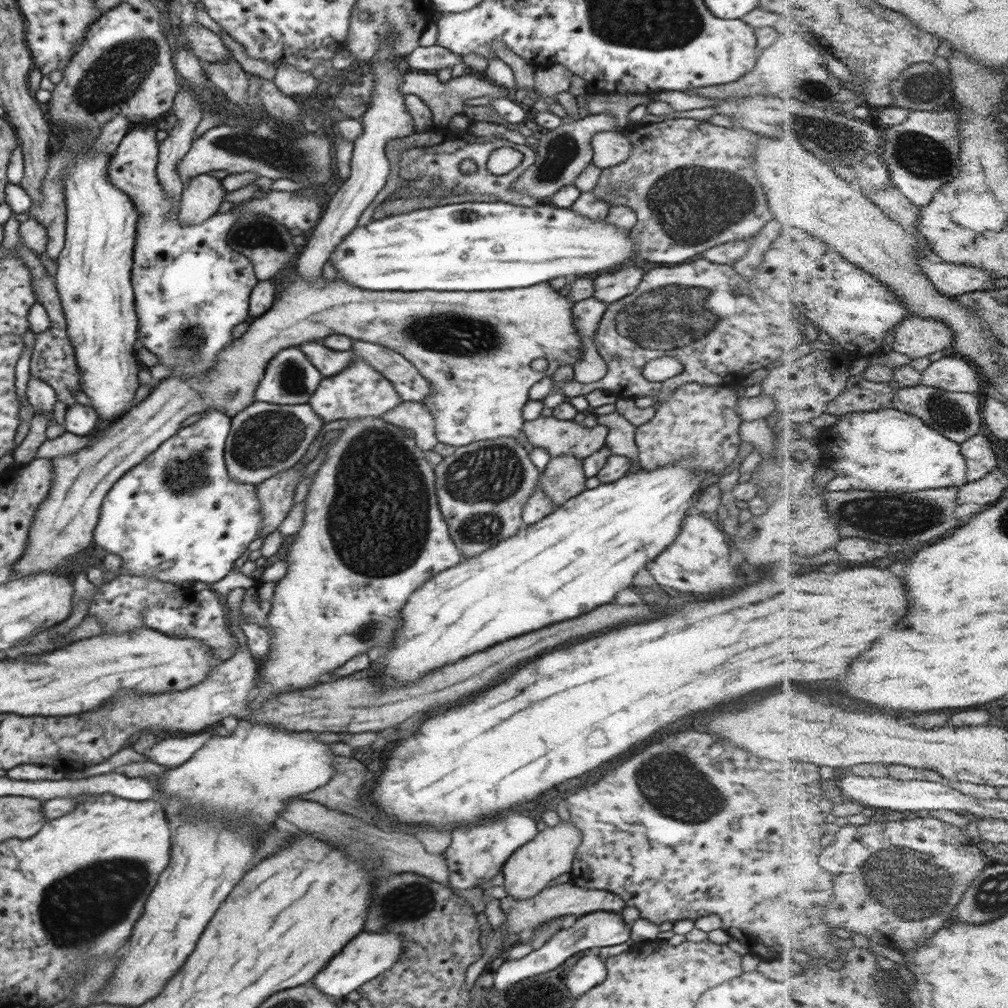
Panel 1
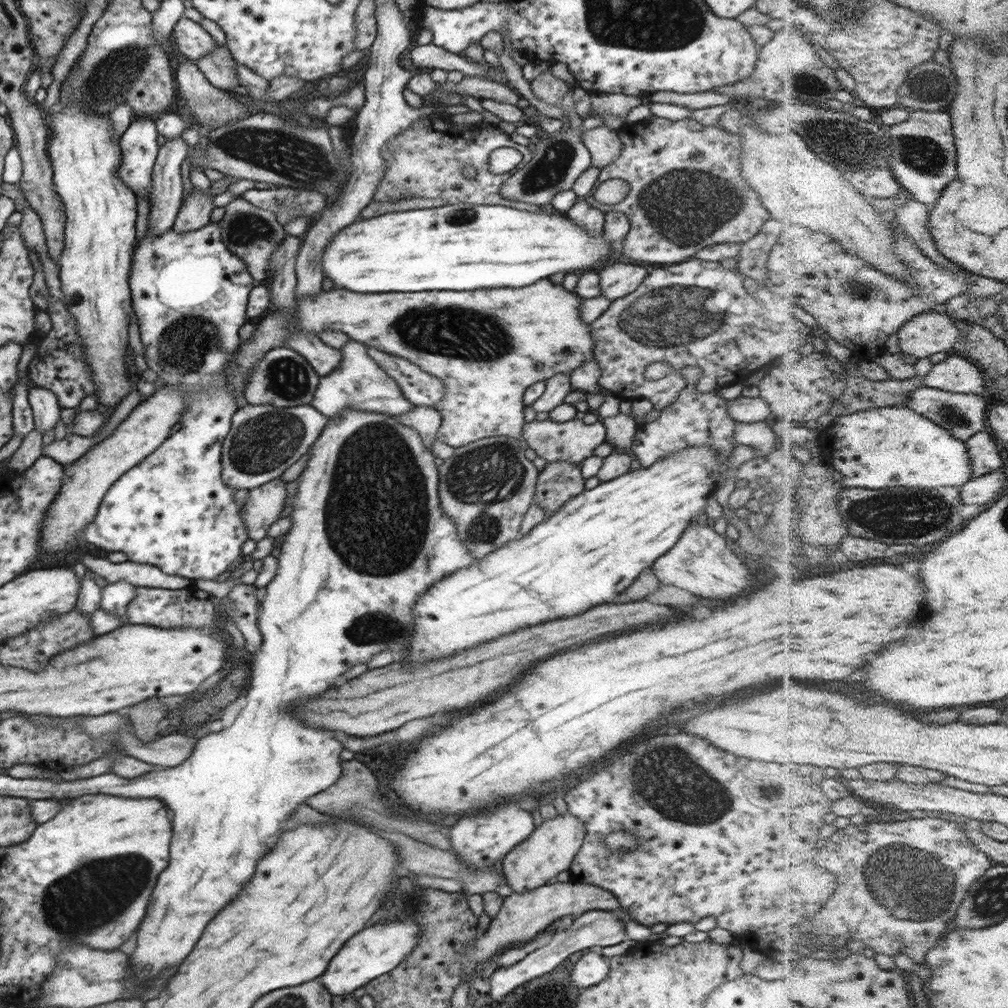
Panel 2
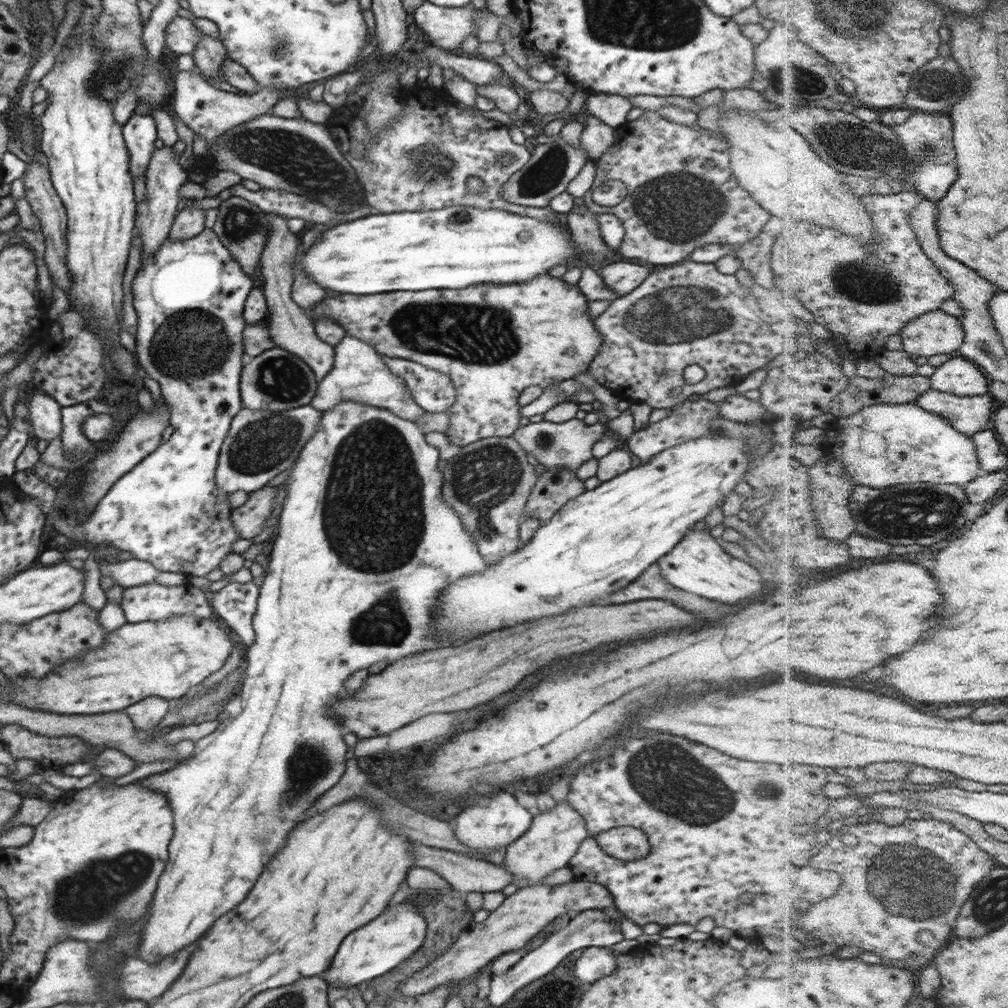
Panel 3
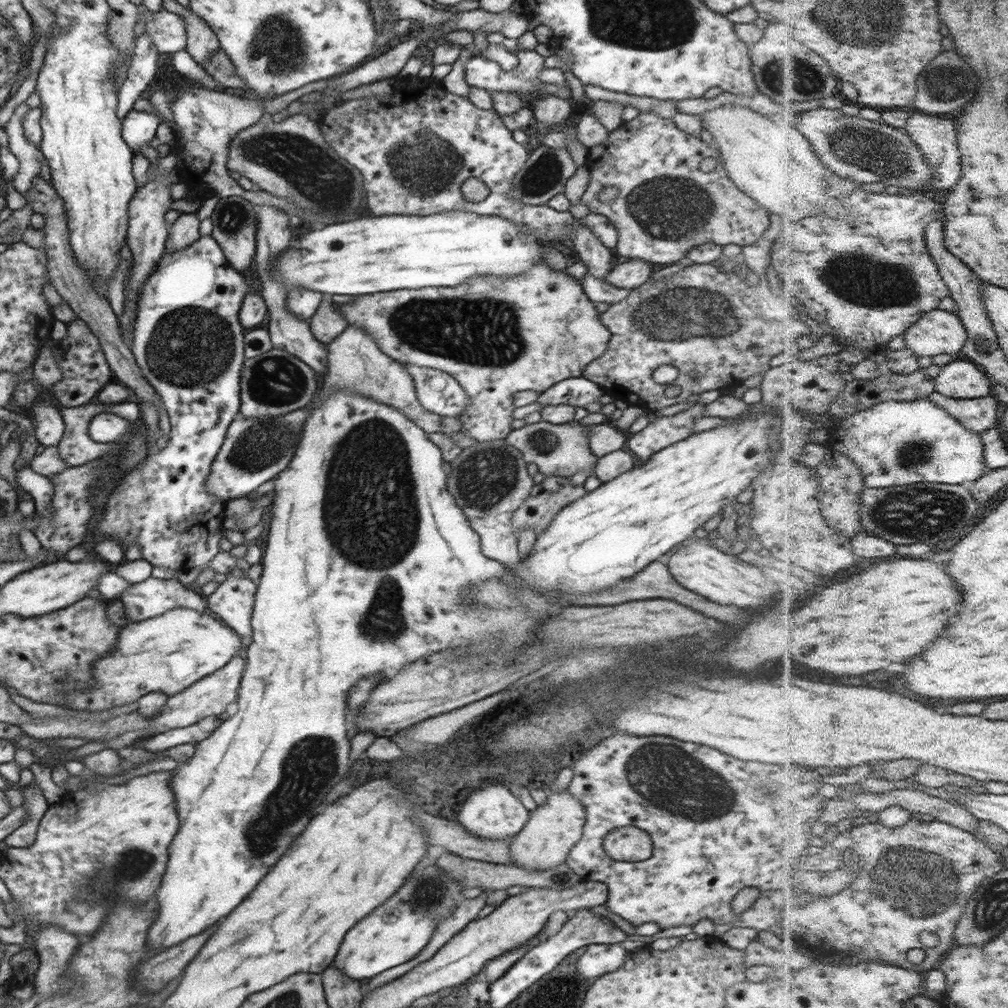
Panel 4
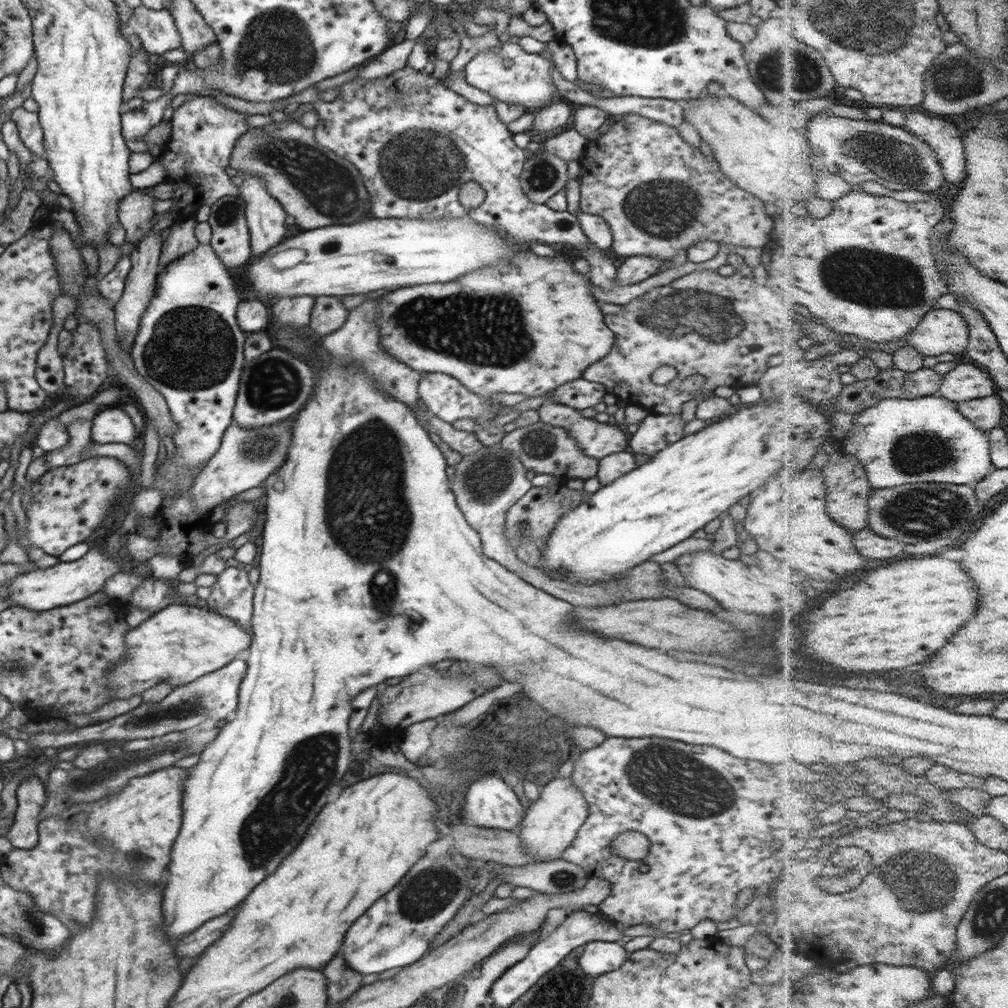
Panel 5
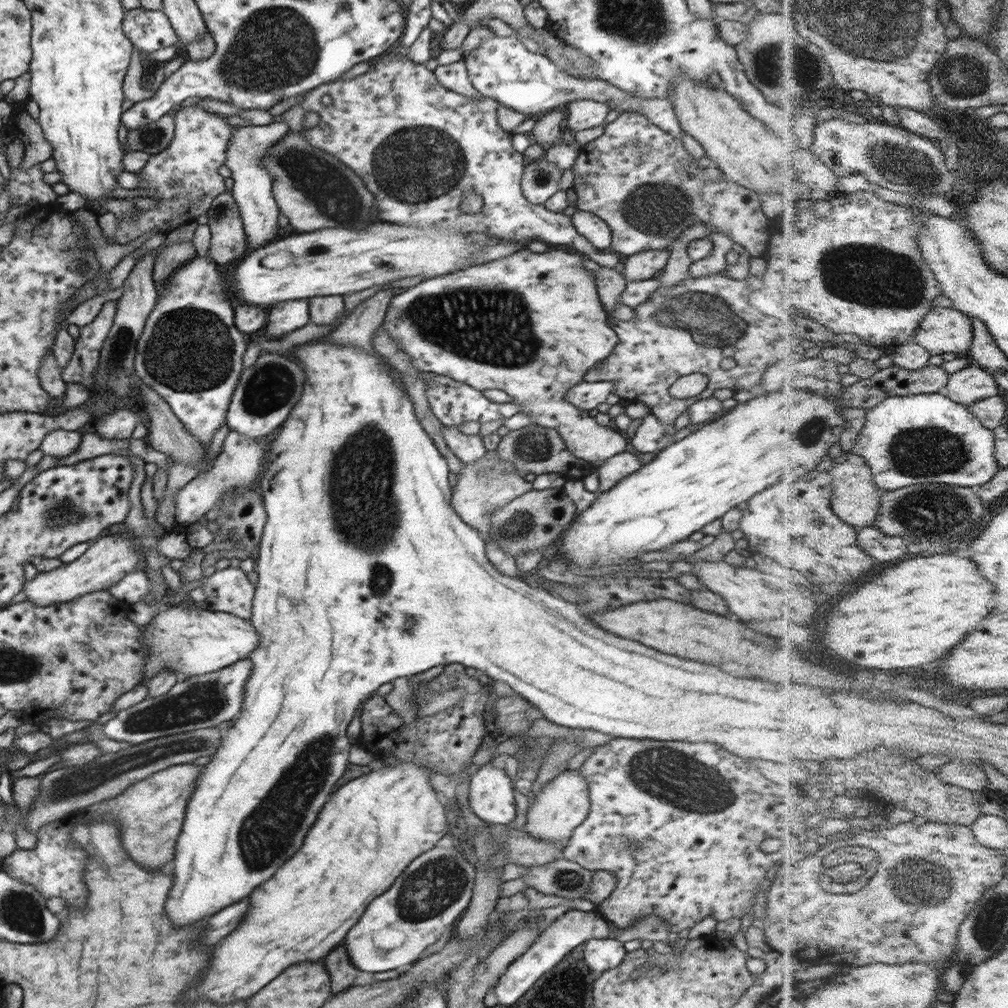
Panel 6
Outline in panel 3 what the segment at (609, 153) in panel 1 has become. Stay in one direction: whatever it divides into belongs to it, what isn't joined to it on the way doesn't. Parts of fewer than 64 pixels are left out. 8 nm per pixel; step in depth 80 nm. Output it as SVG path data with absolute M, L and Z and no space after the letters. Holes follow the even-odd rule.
M590 115L583 123L580 141L589 158L596 160L607 156L607 150L614 146L614 138L616 138L615 129L594 115Z

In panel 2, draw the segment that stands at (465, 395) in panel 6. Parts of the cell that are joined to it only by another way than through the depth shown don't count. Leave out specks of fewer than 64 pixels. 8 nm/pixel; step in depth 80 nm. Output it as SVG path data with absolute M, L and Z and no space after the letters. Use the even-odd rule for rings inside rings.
M367 346L367 353L400 385L403 395L415 406L435 408L445 397L447 390L444 383L417 364L371 346Z

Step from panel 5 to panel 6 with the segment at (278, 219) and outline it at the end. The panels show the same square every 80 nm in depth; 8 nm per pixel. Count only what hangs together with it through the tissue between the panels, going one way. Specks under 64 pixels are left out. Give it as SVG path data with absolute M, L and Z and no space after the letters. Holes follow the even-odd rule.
M285 122L267 125L241 126L236 129L227 146L225 165L230 169L234 184L230 190L239 208L247 240L253 249L259 249L282 236L277 216L279 205L273 197L273 178L262 164L264 155L289 132Z

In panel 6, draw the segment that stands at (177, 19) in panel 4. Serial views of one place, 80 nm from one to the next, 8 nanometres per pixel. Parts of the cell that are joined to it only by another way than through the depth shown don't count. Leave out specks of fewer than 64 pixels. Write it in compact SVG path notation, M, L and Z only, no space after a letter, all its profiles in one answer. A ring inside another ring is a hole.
M140 7L125 12L122 31L130 43L145 53L156 52L179 42L168 17L161 11Z

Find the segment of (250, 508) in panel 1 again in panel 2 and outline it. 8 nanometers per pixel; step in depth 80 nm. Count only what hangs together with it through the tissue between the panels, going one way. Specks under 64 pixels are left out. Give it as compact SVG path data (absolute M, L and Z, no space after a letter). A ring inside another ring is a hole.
M134 118L128 125L125 135L120 138L120 146L122 151L121 168L119 168L119 175L122 180L134 192L135 196L142 193L151 202L150 185L152 180L152 171L157 157L159 148L158 132L155 125L154 118ZM210 222L202 229L190 232L176 232L173 228L167 230L164 234L151 234L147 231L146 236L140 241L140 244L133 251L132 274L129 278L129 287L131 288L132 308L138 318L140 338L142 346L145 348L145 361L152 372L156 372L159 380L164 385L169 384L173 388L181 388L185 396L185 411L181 414L181 429L176 430L174 434L168 437L152 454L149 454L140 464L133 469L125 472L117 482L107 491L105 498L100 504L98 514L94 522L88 525L84 532L84 541L107 551L113 555L116 553L126 554L128 561L138 564L151 564L157 566L162 572L169 575L183 576L192 581L202 578L202 580L215 580L218 576L227 572L230 564L242 556L241 547L248 539L246 523L242 519L242 507L246 504L236 502L236 489L232 489L222 483L221 476L221 450L224 439L231 429L231 418L239 409L240 404L233 392L227 387L227 368L233 364L233 356L241 347L239 330L250 320L247 318L247 302L250 291L255 287L256 281L248 272L247 264L238 258L229 247L222 242L219 222Z

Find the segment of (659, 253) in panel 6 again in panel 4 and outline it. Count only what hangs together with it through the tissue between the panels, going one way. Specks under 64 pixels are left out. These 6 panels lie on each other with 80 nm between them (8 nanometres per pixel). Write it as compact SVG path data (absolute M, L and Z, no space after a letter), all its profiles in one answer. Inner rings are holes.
M642 259L630 260L614 265L604 281L612 286L632 290L648 282L653 271L651 262Z

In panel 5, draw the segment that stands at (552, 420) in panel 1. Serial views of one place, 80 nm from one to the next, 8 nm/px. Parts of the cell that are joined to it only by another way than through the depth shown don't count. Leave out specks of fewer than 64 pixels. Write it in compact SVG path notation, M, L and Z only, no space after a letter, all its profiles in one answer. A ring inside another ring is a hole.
M542 421L506 433L501 440L501 445L502 448L513 452L527 470L534 470L535 474L550 474L559 479L582 478L584 480L597 474L599 459L586 456L565 428Z

